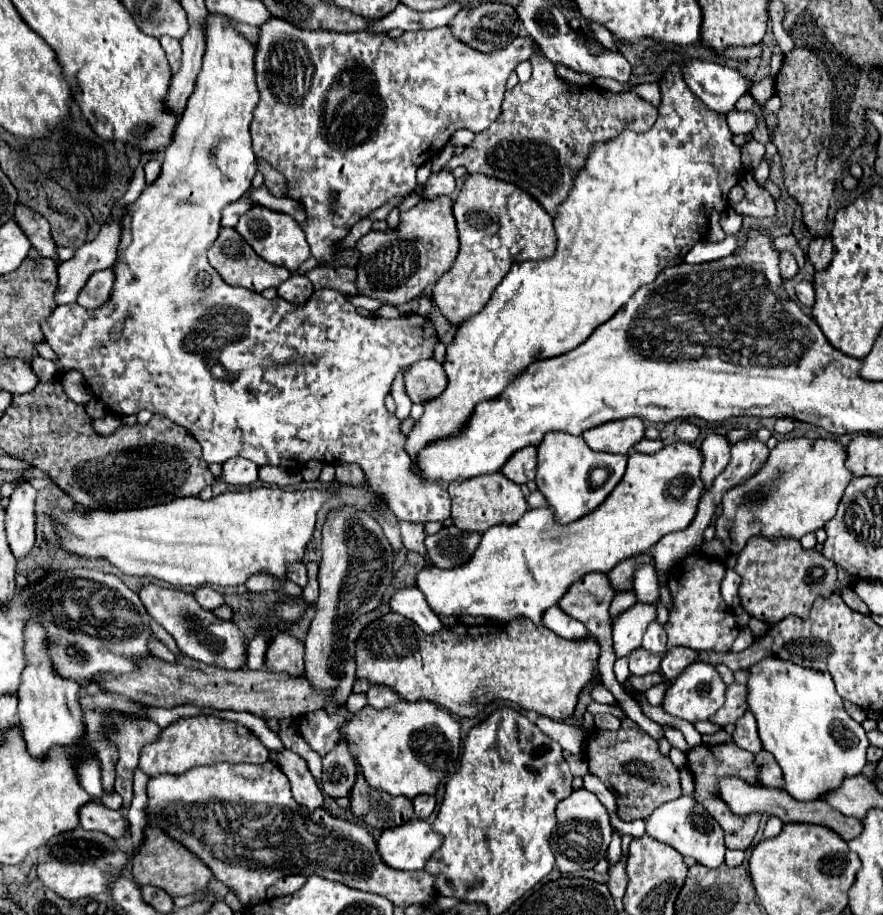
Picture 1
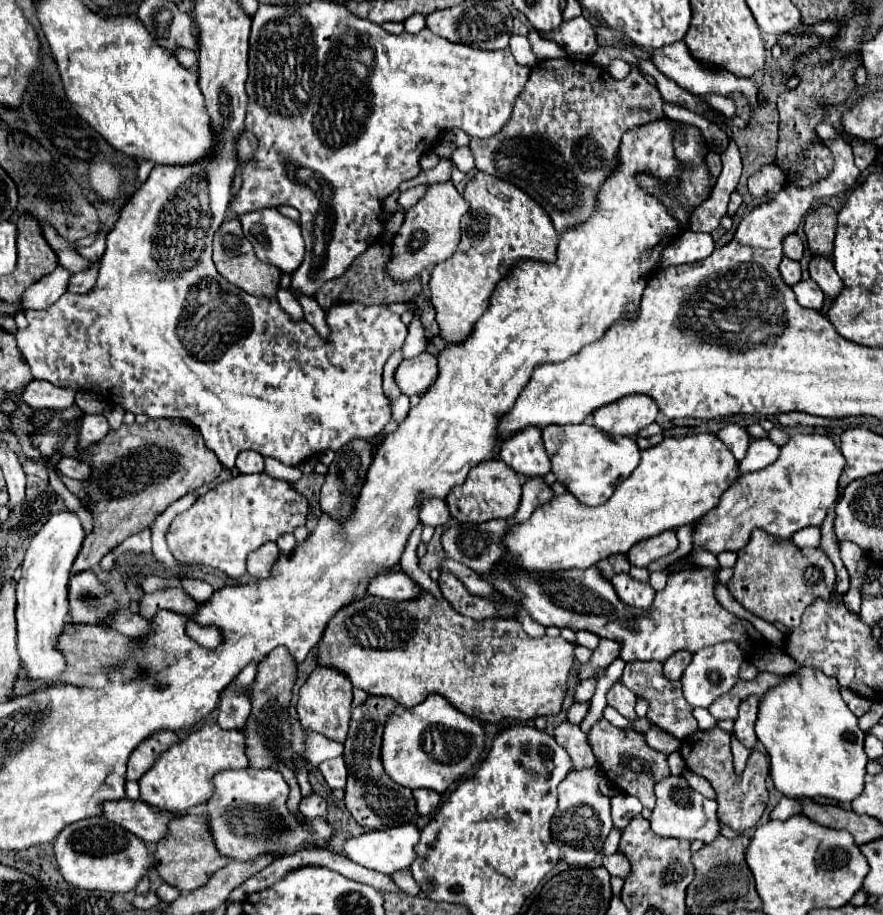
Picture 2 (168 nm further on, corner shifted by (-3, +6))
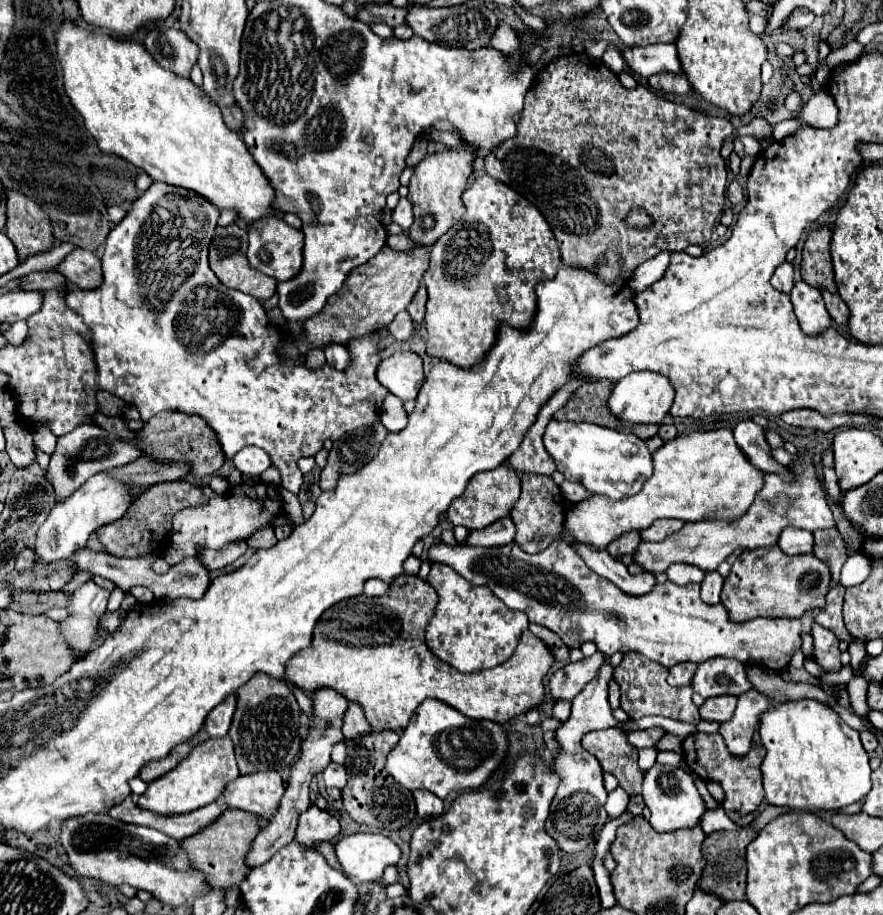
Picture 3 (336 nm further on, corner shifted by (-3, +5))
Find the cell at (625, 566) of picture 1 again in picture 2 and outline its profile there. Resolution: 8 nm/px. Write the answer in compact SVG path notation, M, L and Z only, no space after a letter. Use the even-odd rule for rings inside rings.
M667 530L665 534L657 534L655 538L647 538L627 552L629 564L641 566L641 568L649 566L655 560L669 556L677 548L677 544L679 542L677 542L677 536L675 536L675 530Z

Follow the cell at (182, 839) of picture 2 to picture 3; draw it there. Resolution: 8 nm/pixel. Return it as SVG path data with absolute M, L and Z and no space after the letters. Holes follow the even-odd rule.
M227 809L215 823L211 823L197 835L183 839L181 845L189 853L191 863L197 869L201 867L201 871L205 871L207 881L213 889L231 889L231 887L237 887L241 881L245 881L245 877L249 875L251 867L245 863L245 857L251 849L255 835L267 823L269 821L259 815L253 815L253 813L247 813L241 809Z

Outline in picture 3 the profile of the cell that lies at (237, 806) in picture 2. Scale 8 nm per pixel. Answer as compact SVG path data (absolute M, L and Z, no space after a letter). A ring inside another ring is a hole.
M259 771L255 775L241 775L231 781L225 787L223 801L229 807L271 819L284 793L285 785L277 771Z

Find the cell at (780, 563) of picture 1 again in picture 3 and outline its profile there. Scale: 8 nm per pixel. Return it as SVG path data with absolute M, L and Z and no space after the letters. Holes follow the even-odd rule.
M777 545L765 549L743 551L731 567L729 577L723 583L721 603L727 609L729 621L749 621L755 617L801 617L809 609L819 609L825 603L825 595L829 591L831 573L827 565L823 565L813 553L807 555L785 555Z

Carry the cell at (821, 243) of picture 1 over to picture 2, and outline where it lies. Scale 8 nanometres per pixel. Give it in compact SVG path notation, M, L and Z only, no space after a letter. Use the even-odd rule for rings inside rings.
M813 256L809 262L809 274L811 274L811 280L815 280L829 298L835 298L843 288L843 282L835 272L833 260L827 256Z

